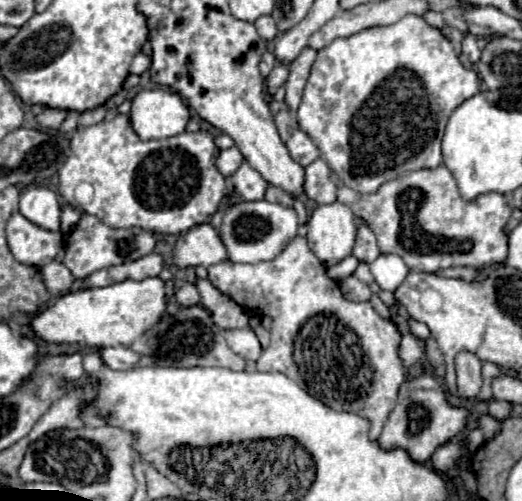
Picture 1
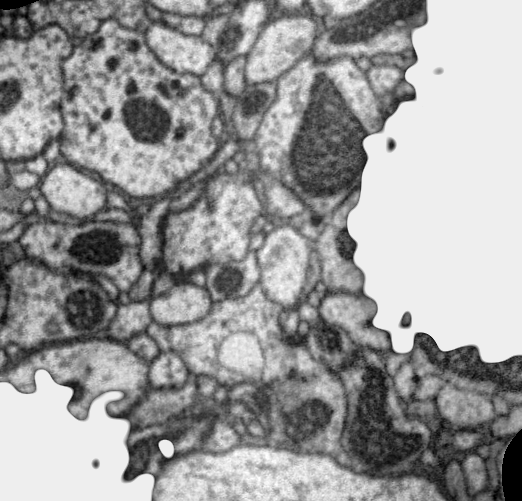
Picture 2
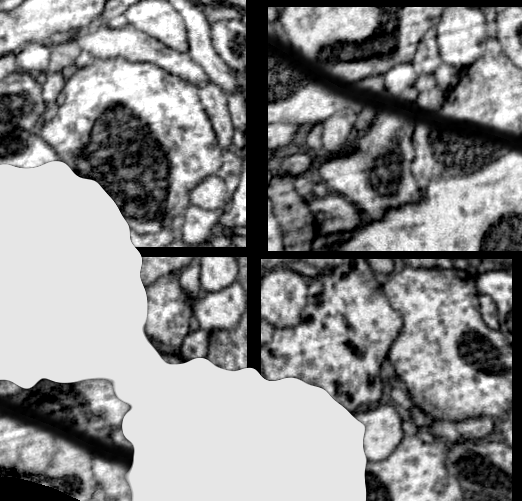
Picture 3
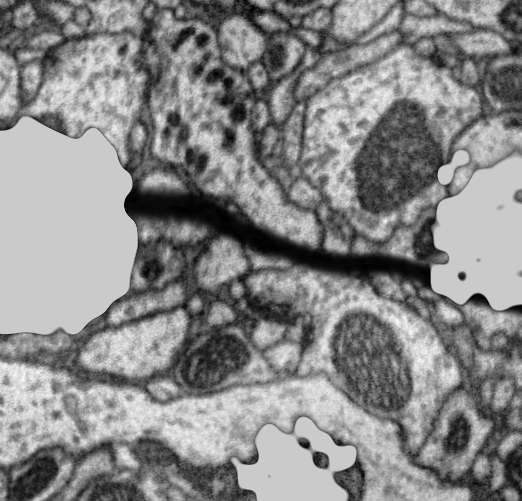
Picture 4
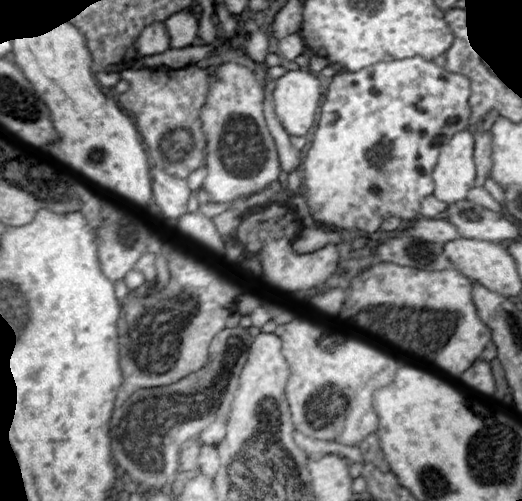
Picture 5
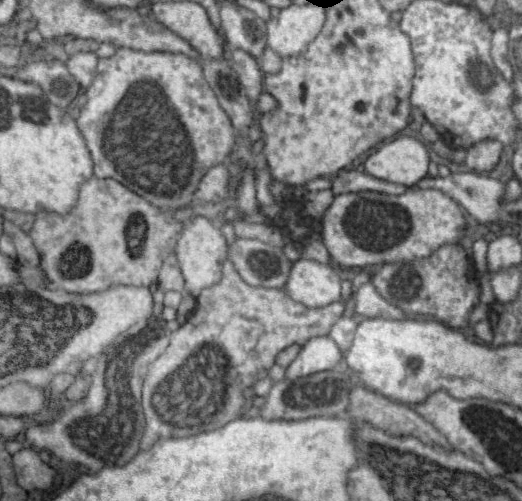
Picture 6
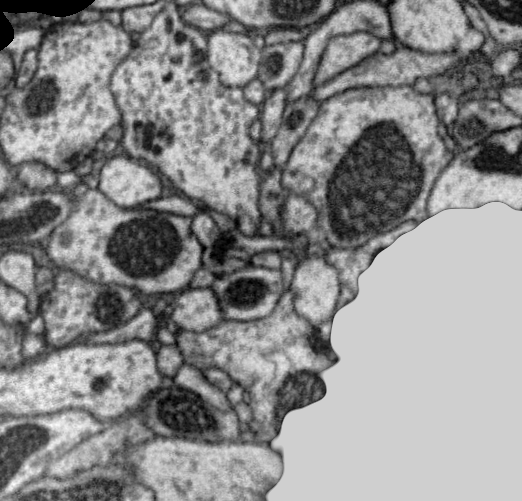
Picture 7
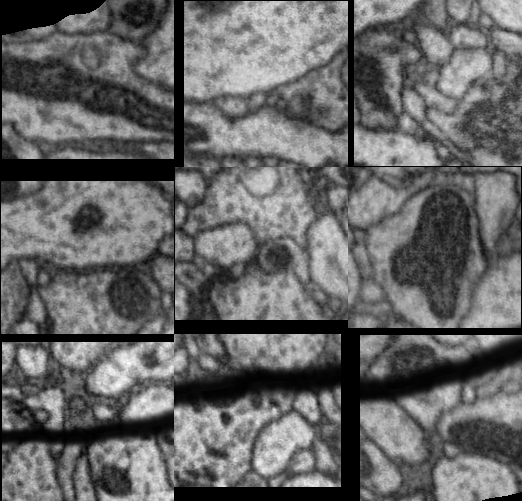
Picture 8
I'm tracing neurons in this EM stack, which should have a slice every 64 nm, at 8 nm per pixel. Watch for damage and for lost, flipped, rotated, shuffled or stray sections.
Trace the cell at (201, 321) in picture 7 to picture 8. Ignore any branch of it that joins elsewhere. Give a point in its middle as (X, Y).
(224, 246)

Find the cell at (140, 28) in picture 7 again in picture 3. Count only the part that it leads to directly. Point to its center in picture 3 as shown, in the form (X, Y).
(382, 265)

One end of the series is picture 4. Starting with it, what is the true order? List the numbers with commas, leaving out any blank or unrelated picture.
4, 1, 3, 7, 6, 5, 2, 8

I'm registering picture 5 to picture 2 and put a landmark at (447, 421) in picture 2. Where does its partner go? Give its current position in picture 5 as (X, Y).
(182, 491)

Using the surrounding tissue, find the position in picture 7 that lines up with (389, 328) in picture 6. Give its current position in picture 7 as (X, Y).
(124, 349)

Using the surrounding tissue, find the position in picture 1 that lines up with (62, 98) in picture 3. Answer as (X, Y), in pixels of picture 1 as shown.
(457, 56)

